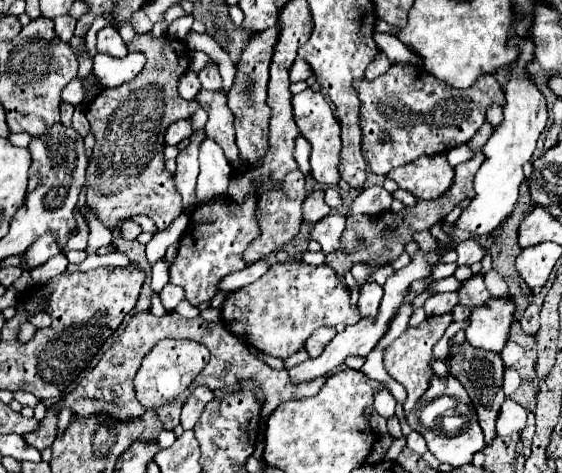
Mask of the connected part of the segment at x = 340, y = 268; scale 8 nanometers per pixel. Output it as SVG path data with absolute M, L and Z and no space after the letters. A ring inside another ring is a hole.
M485 121L481 125L481 129L477 131L477 135L467 143L467 147L473 149L473 157L465 163L459 163L455 167L455 179L453 179L453 185L449 187L447 193L443 193L441 197L437 199L431 199L431 201L417 201L417 205L413 207L405 207L403 211L395 213L395 211L385 211L381 215L375 215L375 217L369 217L369 215L355 215L355 217L349 217L347 219L347 227L339 239L341 243L341 249L337 251L331 251L325 255L325 263L337 273L339 281L343 283L345 281L345 275L351 271L351 267L355 263L363 263L367 265L369 269L379 269L383 265L389 265L393 259L397 259L403 251L405 251L405 245L413 241L413 235L419 233L419 231L429 231L435 223L441 223L463 199L473 199L473 175L477 173L477 169L481 167L481 161L483 161L483 153L481 153L481 147L485 145L485 141L491 137L493 133L493 127L489 121ZM363 237L367 247L357 247L357 239Z

